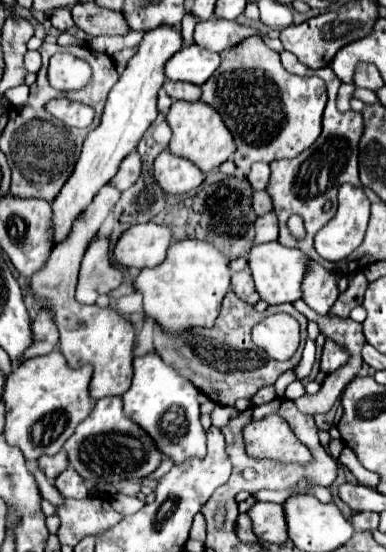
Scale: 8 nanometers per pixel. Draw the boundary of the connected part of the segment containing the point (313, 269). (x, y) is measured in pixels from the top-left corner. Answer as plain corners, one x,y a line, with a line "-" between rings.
311,260
301,282
301,300
315,312
327,314
339,296
336,274
326,270
317,261

